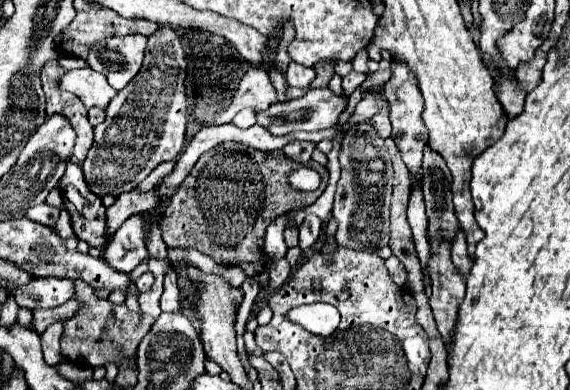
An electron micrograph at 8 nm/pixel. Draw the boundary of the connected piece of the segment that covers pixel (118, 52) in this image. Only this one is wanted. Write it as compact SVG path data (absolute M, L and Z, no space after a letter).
M143 34L109 38L109 42L93 46L87 62L93 70L105 74L107 82L115 90L121 90L141 70L145 48L147 48L147 36Z

